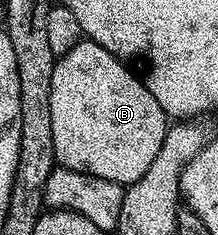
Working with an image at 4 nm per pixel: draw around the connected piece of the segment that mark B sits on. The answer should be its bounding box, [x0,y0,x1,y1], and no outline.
[50,38,171,186]

